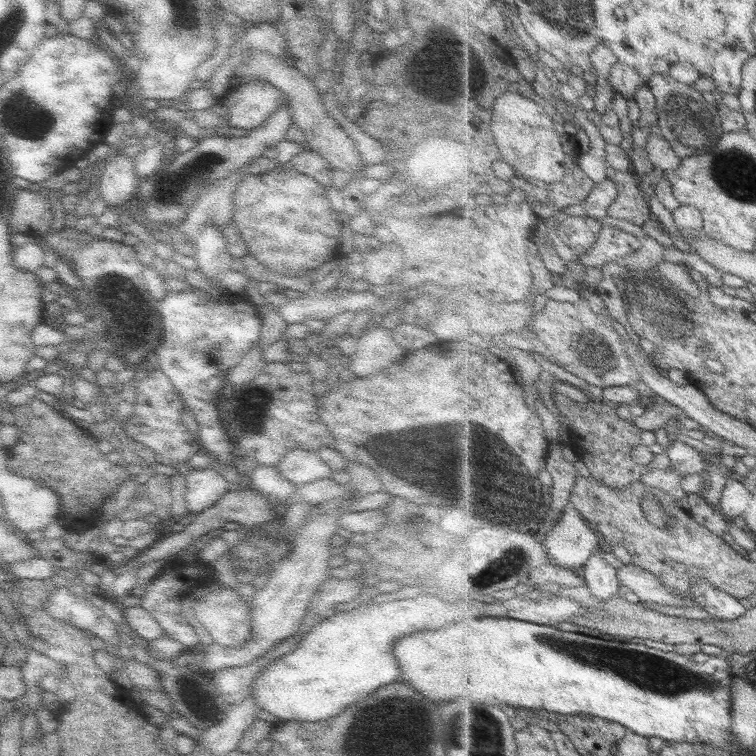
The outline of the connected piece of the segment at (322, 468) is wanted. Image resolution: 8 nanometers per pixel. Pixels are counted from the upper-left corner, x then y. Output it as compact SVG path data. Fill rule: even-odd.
M295 448L287 452L278 464L278 471L298 488L302 485L334 477L335 472L316 451Z

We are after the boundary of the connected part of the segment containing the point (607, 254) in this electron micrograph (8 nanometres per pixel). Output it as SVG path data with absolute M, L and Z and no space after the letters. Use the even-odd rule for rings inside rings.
M616 226L598 228L597 243L584 255L575 256L574 261L584 264L587 268L602 270L608 262L616 263L642 248L642 240L630 232Z

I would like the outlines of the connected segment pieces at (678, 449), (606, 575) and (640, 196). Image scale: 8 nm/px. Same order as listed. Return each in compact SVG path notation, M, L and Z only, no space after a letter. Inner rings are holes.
M672 438L666 451L672 462L671 466L685 477L708 470L708 464L704 461L705 454L682 440Z
M605 545L596 549L596 554L592 555L584 570L584 580L588 587L603 602L609 601L624 589L620 582L619 570L604 560L604 550L607 549Z
M611 171L610 178L618 183L618 199L610 206L609 214L642 226L646 220L654 219L650 202L640 189L640 179L628 171Z

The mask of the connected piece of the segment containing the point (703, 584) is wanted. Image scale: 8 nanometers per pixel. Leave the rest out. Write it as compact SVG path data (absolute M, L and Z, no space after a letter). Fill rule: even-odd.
M702 579L694 583L694 595L702 609L722 621L739 620L747 614L746 606L736 596Z

